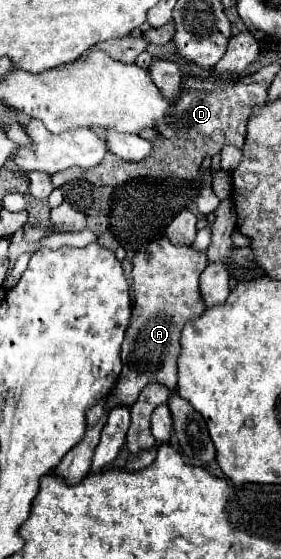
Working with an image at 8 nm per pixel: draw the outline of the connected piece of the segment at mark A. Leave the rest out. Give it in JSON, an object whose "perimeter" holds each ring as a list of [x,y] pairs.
{"perimeter":[[[160,237],[152,241],[150,245],[142,247],[134,255],[134,315],[126,331],[126,339],[122,343],[122,373],[118,377],[118,383],[110,397],[100,401],[88,411],[88,431],[86,437],[70,449],[60,465],[52,471],[52,475],[62,477],[66,483],[80,483],[92,463],[94,449],[100,441],[100,431],[106,425],[108,411],[116,407],[118,403],[132,405],[138,397],[138,393],[150,383],[158,381],[164,383],[170,391],[178,385],[178,357],[180,357],[180,337],[182,329],[188,321],[200,317],[200,311],[204,309],[200,289],[198,289],[198,277],[206,269],[206,253],[196,253],[192,247],[178,247],[172,245],[166,237]]]}

